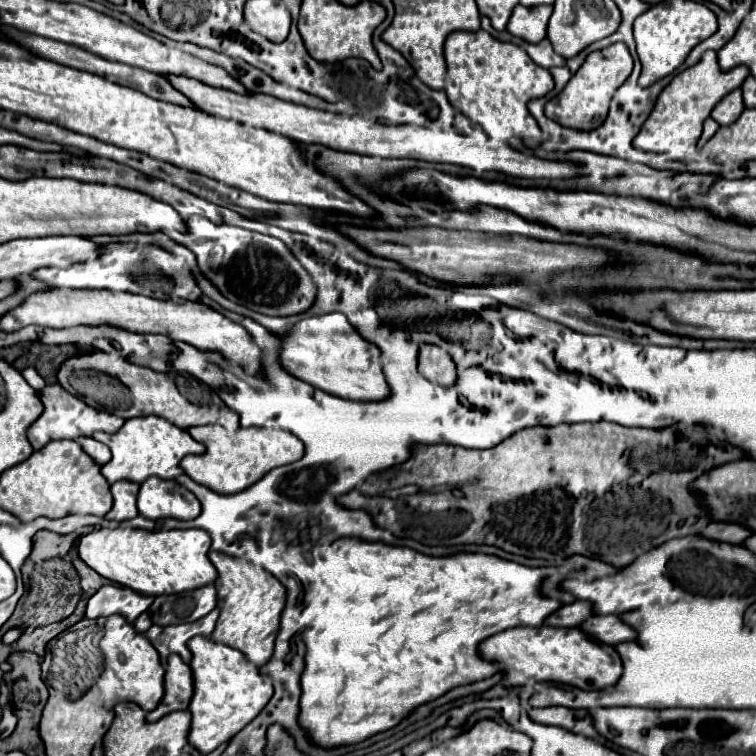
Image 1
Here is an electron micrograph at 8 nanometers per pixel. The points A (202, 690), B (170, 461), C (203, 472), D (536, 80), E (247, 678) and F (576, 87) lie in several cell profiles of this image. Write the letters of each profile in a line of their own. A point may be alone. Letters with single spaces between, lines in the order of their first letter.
A E
B
C
D
F

